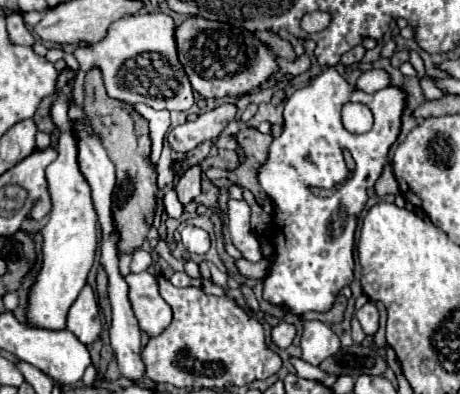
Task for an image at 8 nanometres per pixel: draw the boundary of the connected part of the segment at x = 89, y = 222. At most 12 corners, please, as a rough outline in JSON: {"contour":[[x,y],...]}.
{"contour":[[74,70],[56,80],[58,158],[34,326],[60,330],[96,258],[96,210],[68,116]]}

